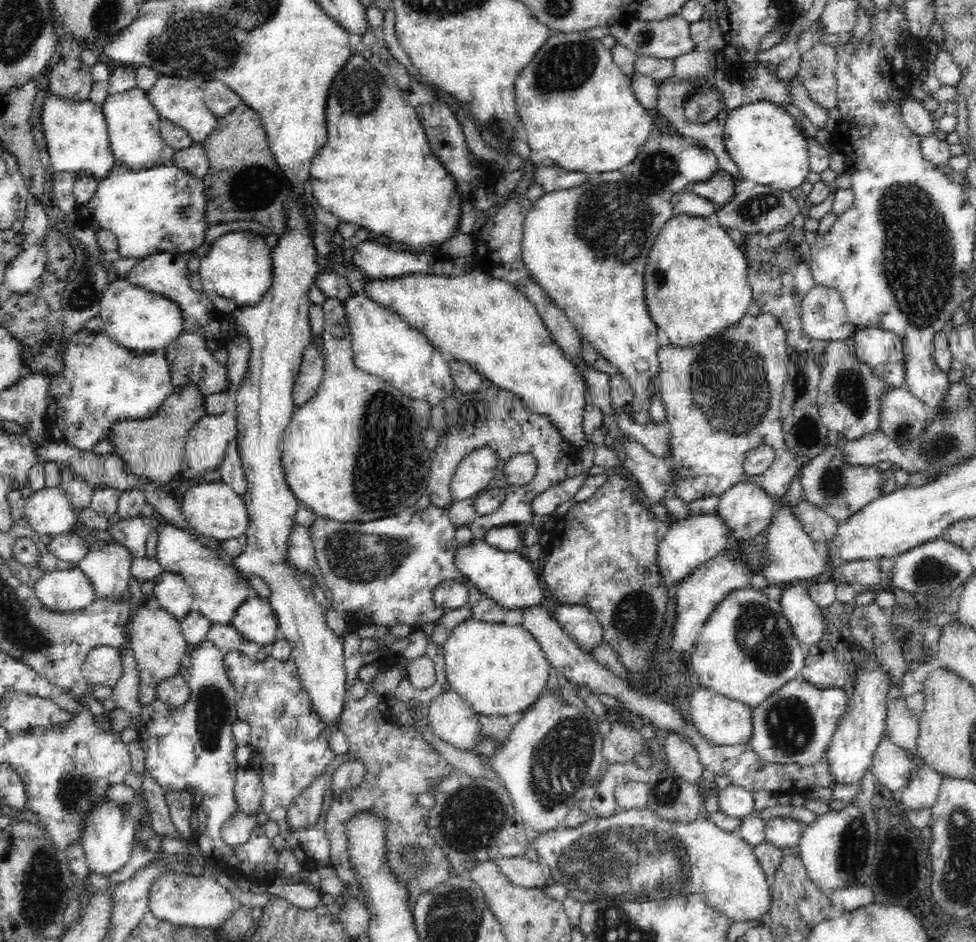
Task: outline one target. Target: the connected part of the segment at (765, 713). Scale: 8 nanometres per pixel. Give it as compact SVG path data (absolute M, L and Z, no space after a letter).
M803 679L785 682L752 709L752 735L749 746L763 762L798 763L812 766L824 758L832 736L844 716L849 695L840 688L820 689Z

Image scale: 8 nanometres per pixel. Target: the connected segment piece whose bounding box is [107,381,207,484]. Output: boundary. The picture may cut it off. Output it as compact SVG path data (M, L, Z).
M187 381L184 387L176 387L153 417L139 421L123 420L112 426L107 438L112 441L113 454L123 458L128 472L157 484L179 477L190 429L207 415L205 401L206 395L199 391L194 381Z

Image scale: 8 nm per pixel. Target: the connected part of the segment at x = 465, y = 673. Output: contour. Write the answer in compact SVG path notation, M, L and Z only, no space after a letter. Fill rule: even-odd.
M471 617L457 624L444 644L445 667L450 690L459 694L478 715L518 716L528 710L547 689L551 664L539 642L522 625L474 621Z

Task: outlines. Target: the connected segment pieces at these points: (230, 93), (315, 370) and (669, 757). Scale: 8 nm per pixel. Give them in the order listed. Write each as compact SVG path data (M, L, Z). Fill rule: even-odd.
M219 80L203 81L200 84L203 93L203 101L208 110L217 117L224 116L236 108L241 101L240 96L225 82Z
M311 340L304 350L301 368L293 388L293 401L297 407L304 406L310 398L314 398L323 380L324 365L325 356Z
M668 733L664 745L666 752L667 767L674 771L674 774L685 778L685 781L698 784L702 780L704 770L697 751L693 749L684 735L679 733Z

